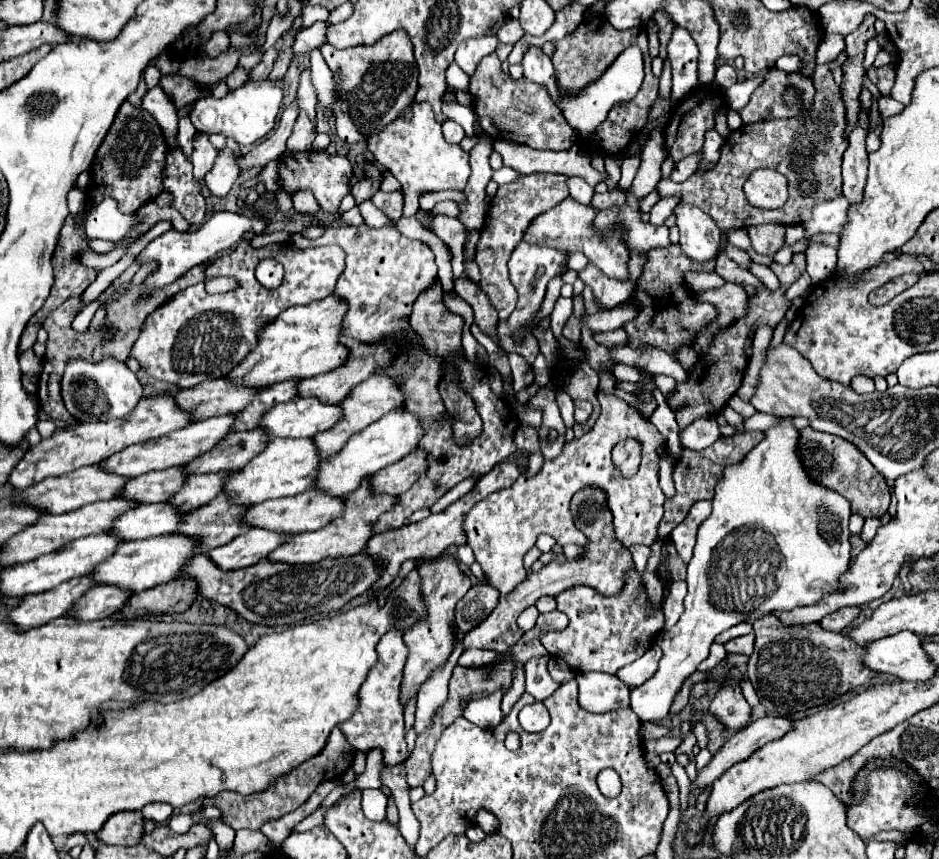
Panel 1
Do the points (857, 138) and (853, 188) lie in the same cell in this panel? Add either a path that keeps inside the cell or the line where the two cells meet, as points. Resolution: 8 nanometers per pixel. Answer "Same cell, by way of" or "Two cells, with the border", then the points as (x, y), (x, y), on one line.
Same cell, by way of (858, 187)

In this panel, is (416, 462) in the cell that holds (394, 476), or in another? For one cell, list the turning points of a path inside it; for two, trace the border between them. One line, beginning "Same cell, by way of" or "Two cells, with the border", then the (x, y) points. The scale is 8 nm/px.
Same cell, by way of (406, 471)

